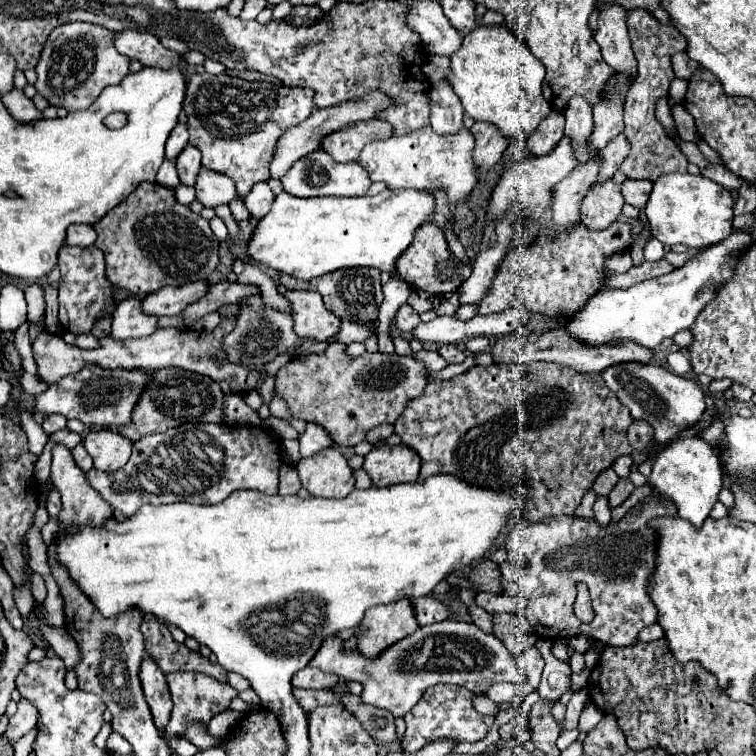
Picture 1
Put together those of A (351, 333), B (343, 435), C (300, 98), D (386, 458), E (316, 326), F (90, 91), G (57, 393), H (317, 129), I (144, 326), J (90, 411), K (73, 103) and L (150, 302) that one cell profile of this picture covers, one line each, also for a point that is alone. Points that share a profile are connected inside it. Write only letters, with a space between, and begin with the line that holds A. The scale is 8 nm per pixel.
A
B
C
D
E
F K
G J
H
I
L

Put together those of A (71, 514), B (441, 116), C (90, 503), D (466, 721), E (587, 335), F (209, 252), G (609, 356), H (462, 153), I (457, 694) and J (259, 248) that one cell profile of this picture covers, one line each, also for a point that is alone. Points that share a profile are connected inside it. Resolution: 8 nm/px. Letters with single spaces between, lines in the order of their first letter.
A C
B
D I
E
F
G
H
J

